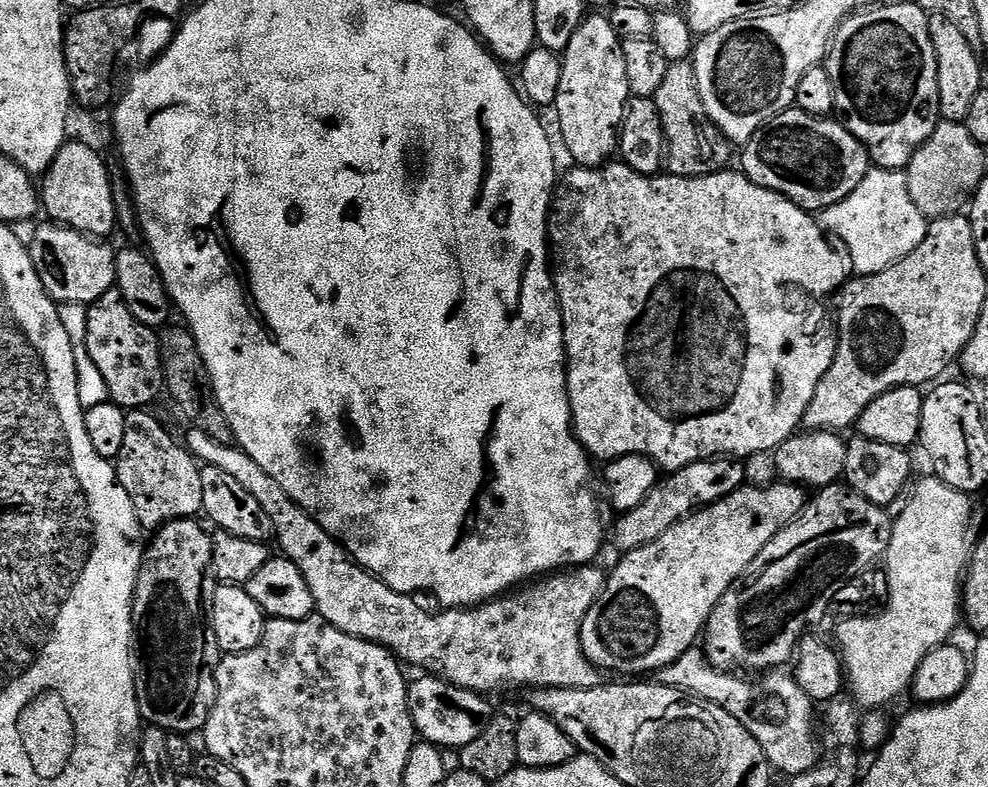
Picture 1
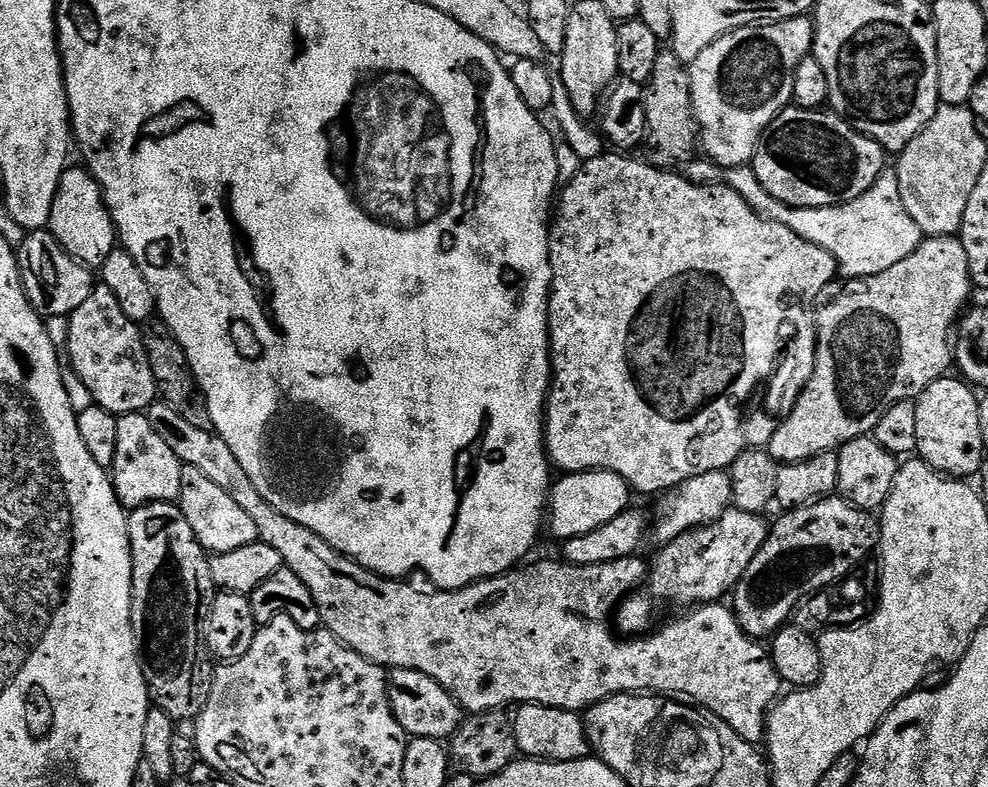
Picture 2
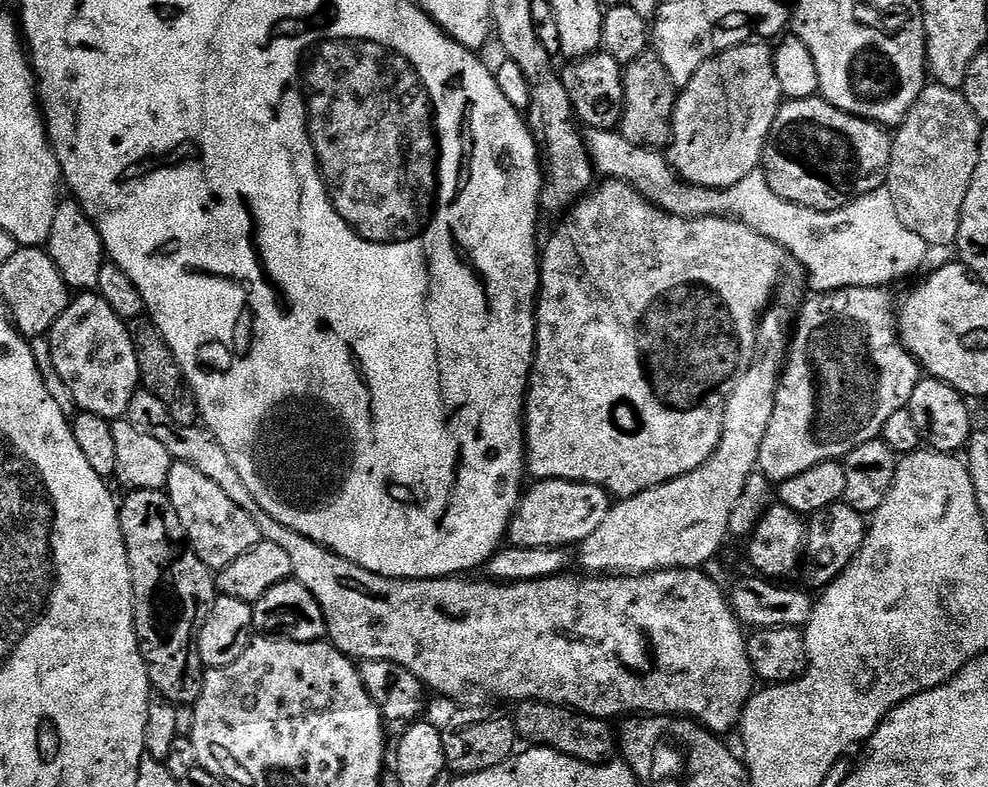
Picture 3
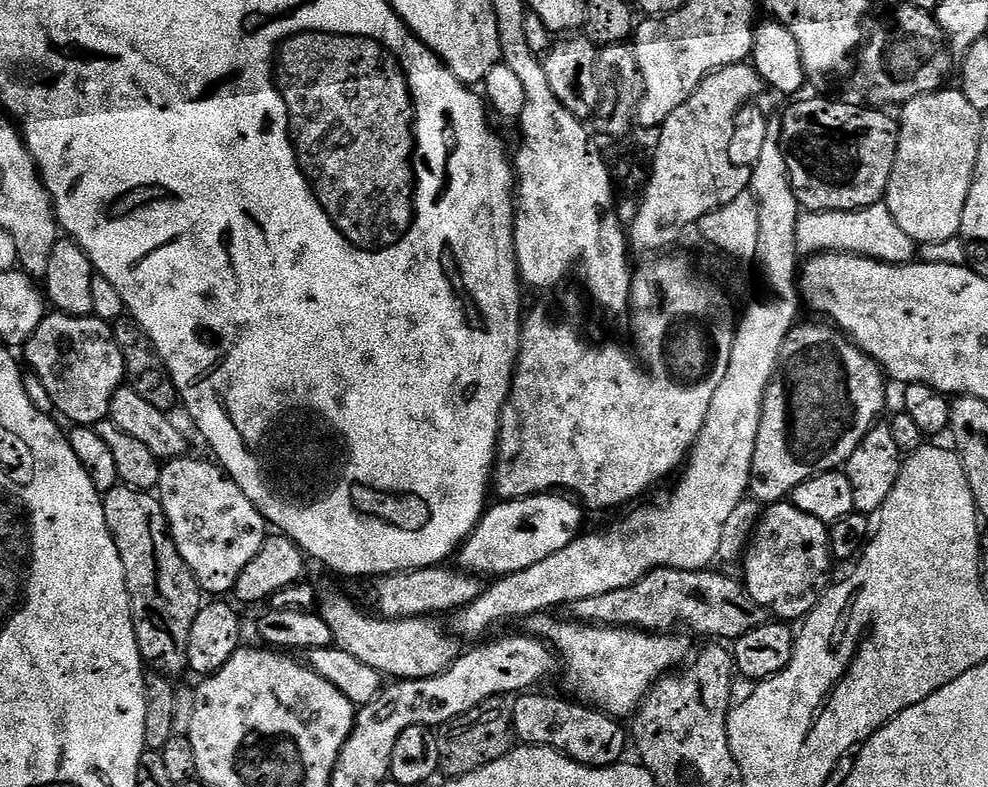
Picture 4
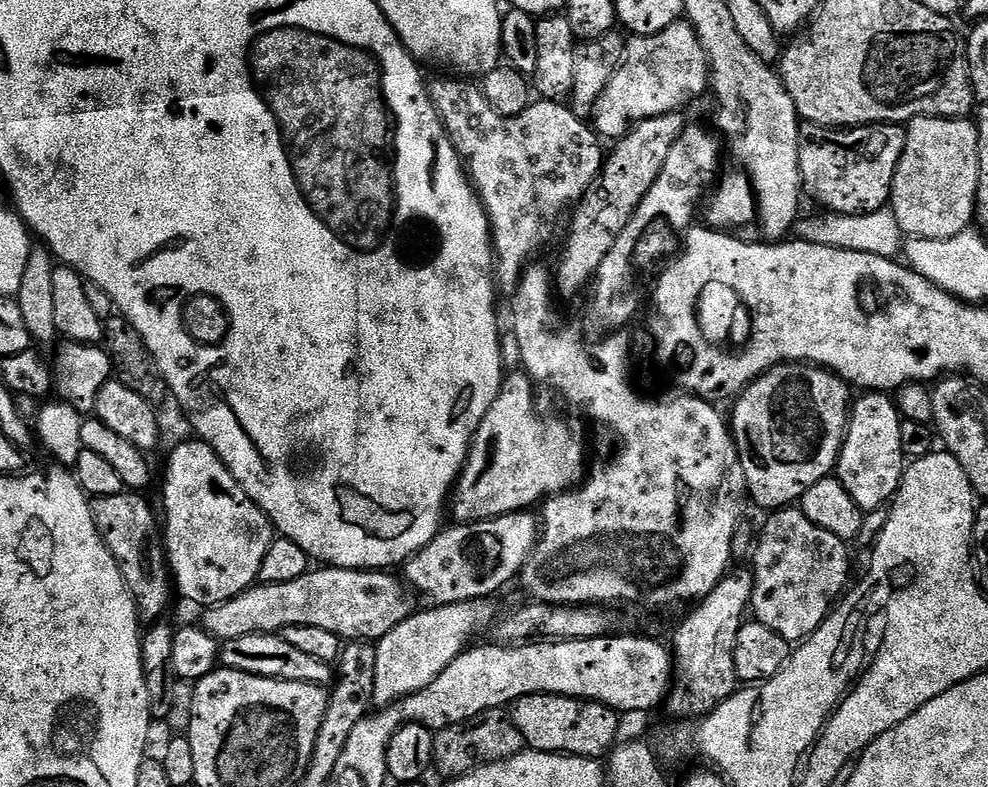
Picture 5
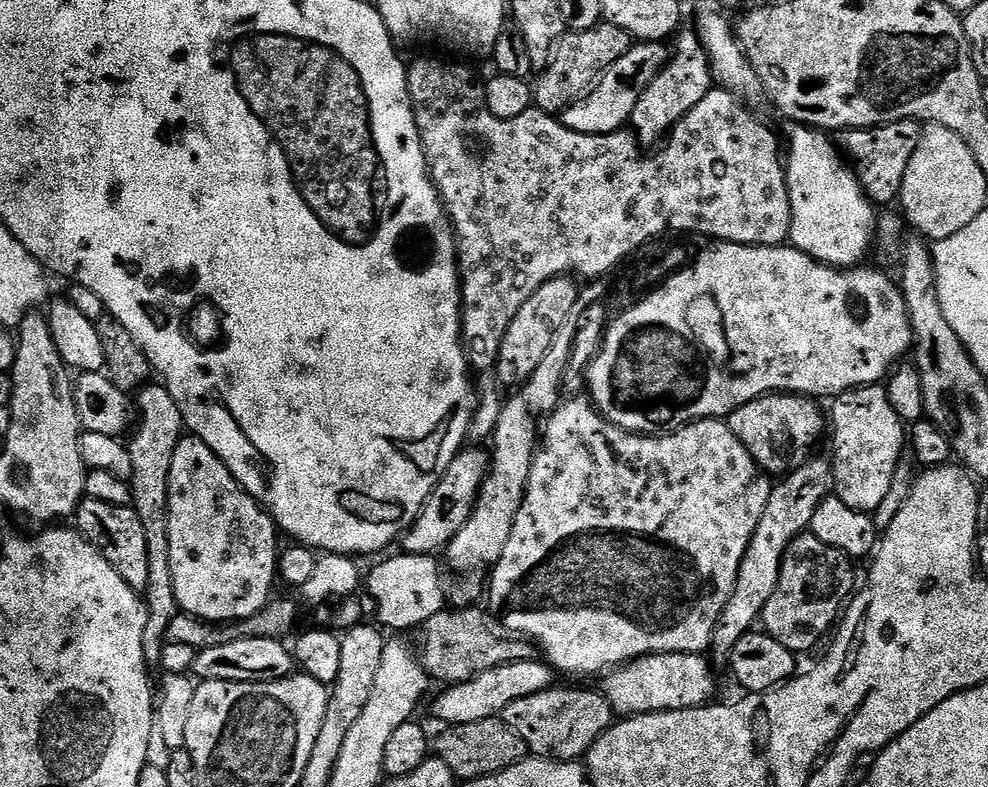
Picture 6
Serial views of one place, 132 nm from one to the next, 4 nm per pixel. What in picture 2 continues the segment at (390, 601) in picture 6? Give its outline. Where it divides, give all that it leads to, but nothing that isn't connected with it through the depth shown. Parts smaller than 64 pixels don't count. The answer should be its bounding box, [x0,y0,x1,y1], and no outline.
[546,472,629,541]

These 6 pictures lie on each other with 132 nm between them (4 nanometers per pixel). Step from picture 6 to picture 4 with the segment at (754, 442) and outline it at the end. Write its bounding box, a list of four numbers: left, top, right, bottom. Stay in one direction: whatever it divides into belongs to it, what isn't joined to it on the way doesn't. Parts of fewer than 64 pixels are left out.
[750,322,888,506]

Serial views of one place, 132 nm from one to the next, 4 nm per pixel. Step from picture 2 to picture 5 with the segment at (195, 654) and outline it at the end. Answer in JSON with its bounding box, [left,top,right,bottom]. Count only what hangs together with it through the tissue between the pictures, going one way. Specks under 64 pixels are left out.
[90,490,174,622]

